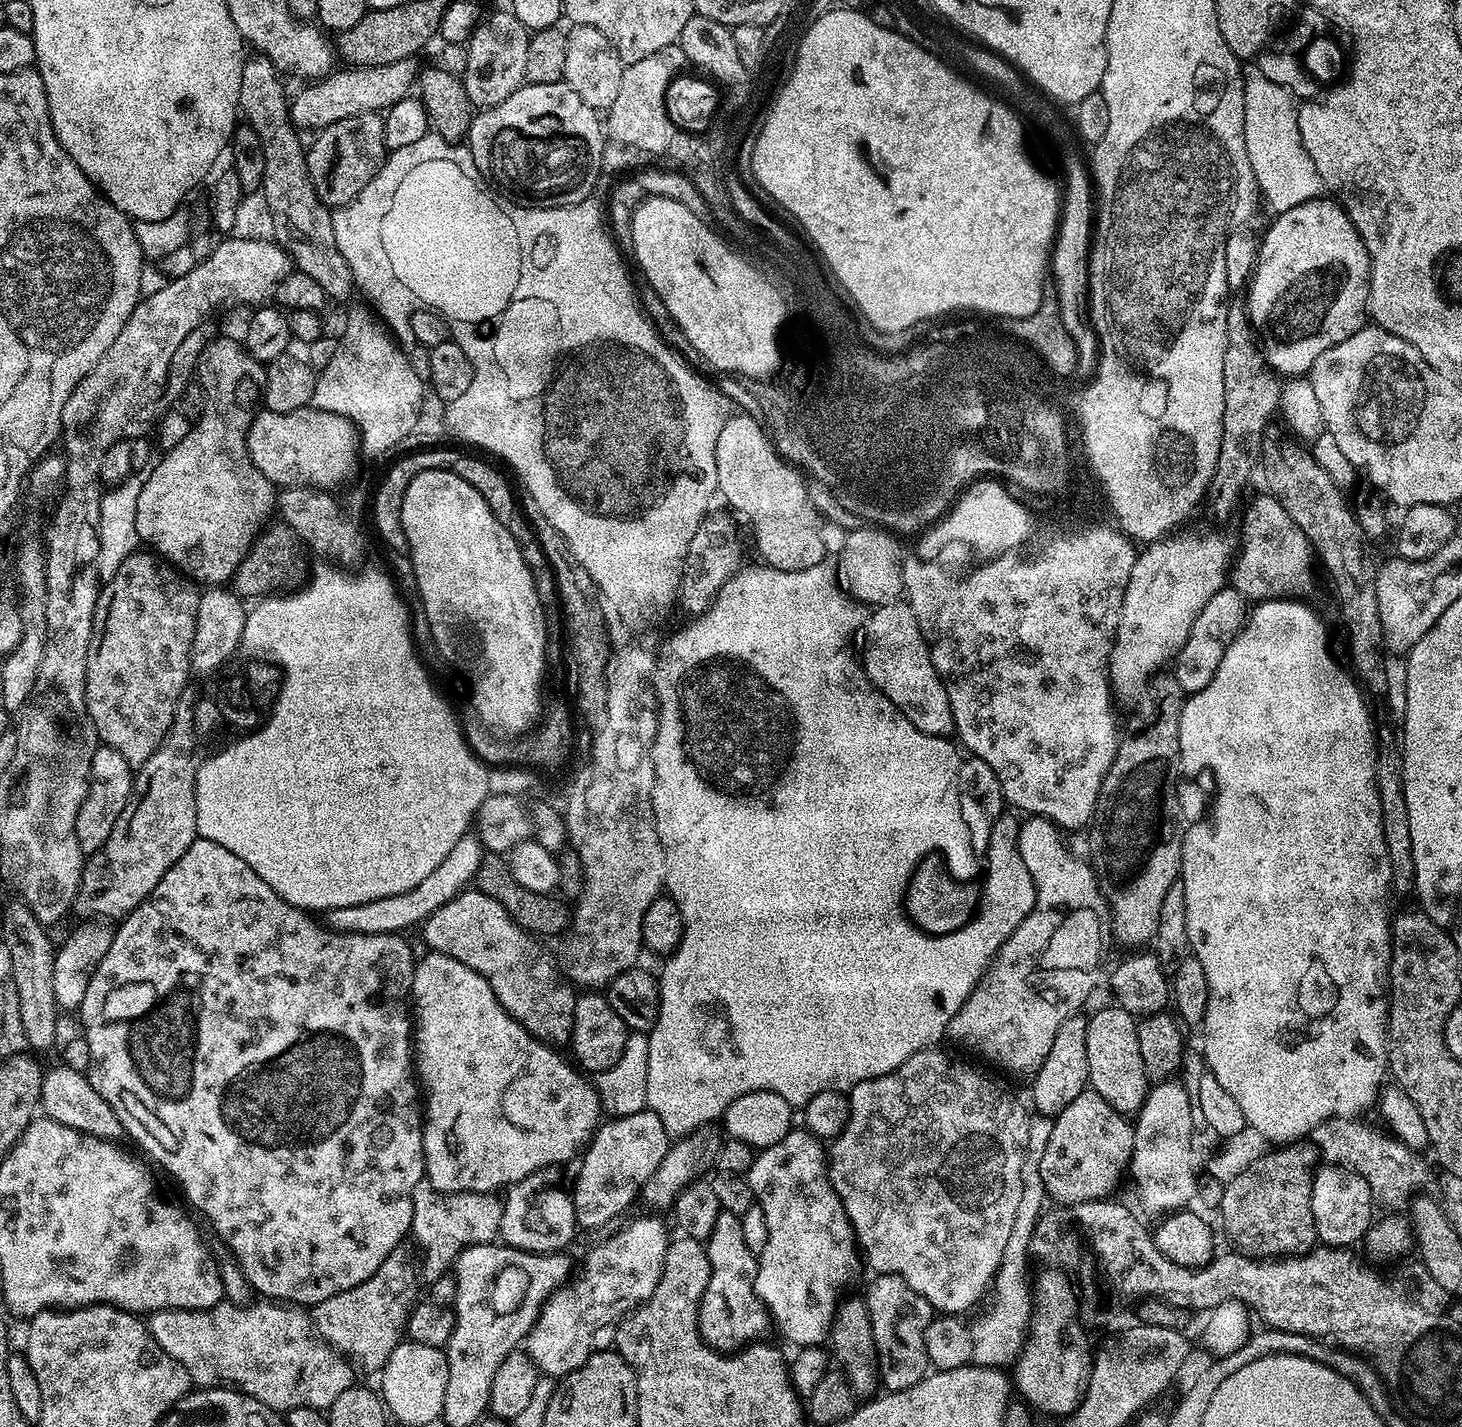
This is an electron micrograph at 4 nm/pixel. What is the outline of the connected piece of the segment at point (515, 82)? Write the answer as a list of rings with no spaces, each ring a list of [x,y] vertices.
[[[510,10],[485,15],[476,25],[472,35],[466,41],[468,62],[462,77],[469,94],[470,102],[476,110],[493,108],[498,102],[506,102],[514,90],[525,83],[526,50],[530,39],[530,29]]]

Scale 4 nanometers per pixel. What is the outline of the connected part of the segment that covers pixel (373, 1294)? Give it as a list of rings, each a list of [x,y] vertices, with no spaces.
[[[388,1259],[366,1282],[359,1283],[358,1286],[343,1291],[342,1294],[336,1294],[333,1298],[324,1299],[321,1303],[313,1305],[310,1315],[319,1339],[331,1344],[341,1353],[349,1352],[350,1355],[357,1356],[368,1368],[383,1369],[390,1354],[394,1354],[396,1347],[405,1339],[408,1319],[419,1299],[417,1297],[418,1282],[420,1283],[417,1269],[415,1272],[410,1263],[395,1264],[395,1259]]]

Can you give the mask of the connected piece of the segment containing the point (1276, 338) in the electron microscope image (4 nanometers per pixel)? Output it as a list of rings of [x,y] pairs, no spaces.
[[[1317,198],[1302,206],[1294,206],[1294,210],[1286,210],[1275,217],[1276,221],[1260,240],[1256,271],[1247,289],[1246,311],[1249,321],[1258,326],[1268,365],[1288,378],[1307,373],[1323,352],[1338,346],[1338,342],[1346,342],[1346,338],[1366,324],[1368,279],[1372,277],[1368,251],[1343,207],[1335,199],[1324,199]]]

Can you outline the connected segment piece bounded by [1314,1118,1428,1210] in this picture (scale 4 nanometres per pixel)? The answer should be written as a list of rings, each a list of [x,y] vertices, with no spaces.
[[[1333,1118],[1330,1120],[1325,1120],[1324,1123],[1315,1127],[1314,1143],[1315,1143],[1316,1147],[1319,1148],[1321,1157],[1323,1157],[1323,1159],[1325,1161],[1327,1161],[1327,1163],[1340,1164],[1344,1168],[1349,1168],[1350,1170],[1354,1170],[1358,1174],[1362,1174],[1362,1178],[1366,1178],[1366,1182],[1369,1184],[1369,1186],[1372,1187],[1372,1198],[1373,1198],[1373,1201],[1375,1201],[1375,1203],[1377,1205],[1385,1204],[1386,1207],[1392,1208],[1392,1209],[1388,1209],[1388,1210],[1400,1210],[1400,1207],[1402,1207],[1404,1203],[1405,1203],[1405,1205],[1407,1205],[1409,1203],[1409,1201],[1411,1201],[1413,1199],[1413,1197],[1415,1197],[1417,1195],[1417,1193],[1420,1192],[1420,1191],[1418,1191],[1419,1188],[1422,1187],[1423,1184],[1427,1182],[1428,1164],[1426,1161],[1423,1160],[1423,1158],[1422,1158],[1423,1155],[1421,1155],[1421,1153],[1419,1151],[1416,1151],[1412,1148],[1408,1148],[1407,1145],[1405,1145],[1403,1143],[1403,1141],[1401,1141],[1400,1139],[1397,1139],[1396,1136],[1394,1136],[1392,1134],[1385,1134],[1386,1136],[1383,1136],[1383,1134],[1380,1133],[1378,1129],[1371,1128],[1370,1125],[1363,1124],[1363,1122],[1360,1120],[1363,1120],[1363,1119],[1360,1119],[1360,1118]]]

